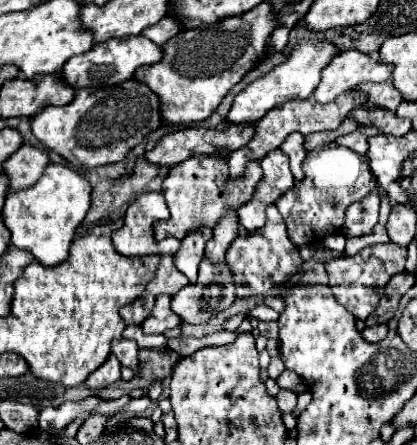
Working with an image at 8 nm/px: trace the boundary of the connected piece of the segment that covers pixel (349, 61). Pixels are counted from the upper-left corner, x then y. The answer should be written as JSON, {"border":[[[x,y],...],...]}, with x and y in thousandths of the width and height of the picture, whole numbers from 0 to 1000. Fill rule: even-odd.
{"border":[[[830,112],[796,130],[796,139],[772,157],[772,180],[753,202],[748,220],[767,234],[796,229],[811,211],[835,207],[868,189],[873,180],[921,184],[940,166],[940,144],[887,130],[863,112]]]}

